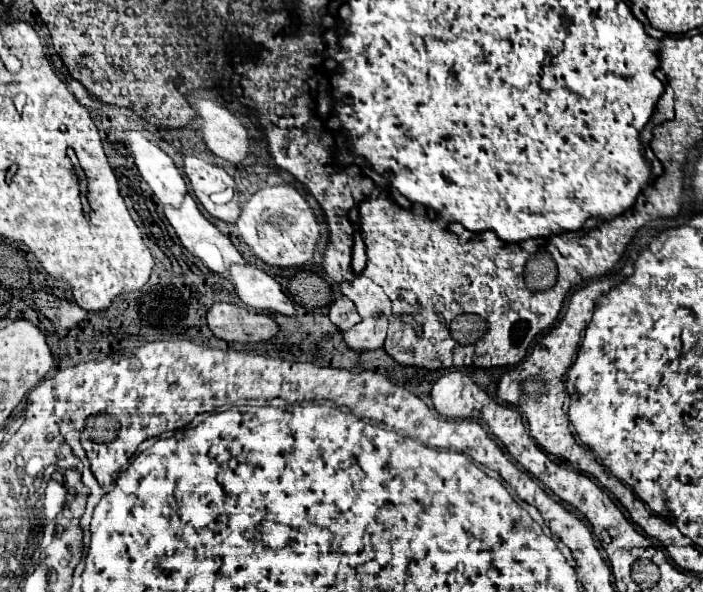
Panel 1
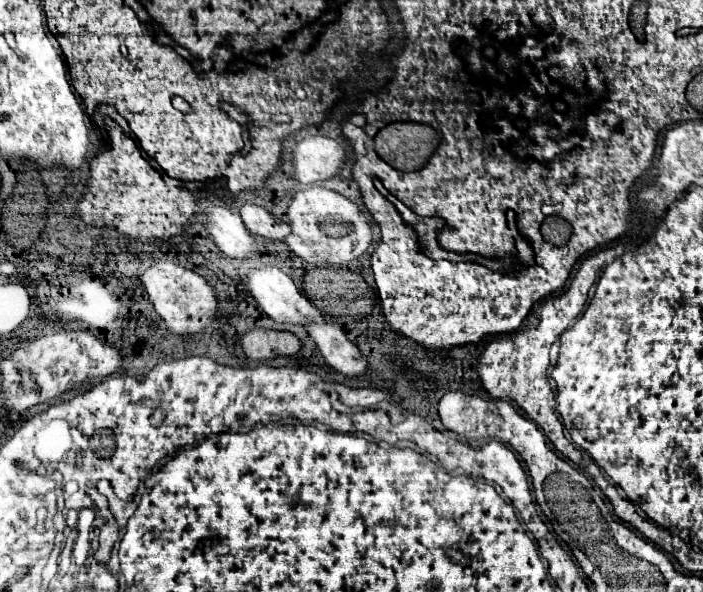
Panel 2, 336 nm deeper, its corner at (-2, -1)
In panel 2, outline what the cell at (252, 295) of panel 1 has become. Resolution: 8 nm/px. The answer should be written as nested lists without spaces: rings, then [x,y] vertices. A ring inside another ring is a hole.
[[[331,322],[309,324],[307,332],[319,346],[327,364],[333,366],[337,372],[357,378],[369,370],[367,358],[359,352],[359,348],[351,340],[347,340],[341,326]]]

